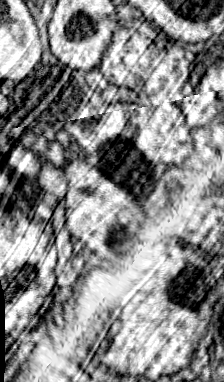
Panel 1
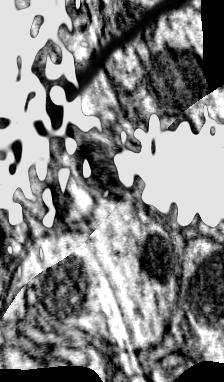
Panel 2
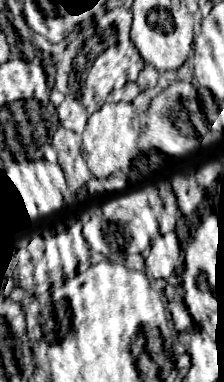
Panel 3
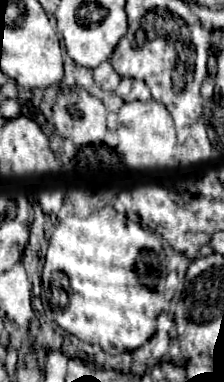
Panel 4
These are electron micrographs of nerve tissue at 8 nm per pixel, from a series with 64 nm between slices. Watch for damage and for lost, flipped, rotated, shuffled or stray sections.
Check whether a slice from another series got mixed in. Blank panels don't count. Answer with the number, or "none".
none

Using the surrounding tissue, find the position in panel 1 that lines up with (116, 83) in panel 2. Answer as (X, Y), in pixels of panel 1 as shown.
(188, 119)

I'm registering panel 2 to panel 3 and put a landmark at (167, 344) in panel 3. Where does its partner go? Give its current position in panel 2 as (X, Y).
(49, 281)

